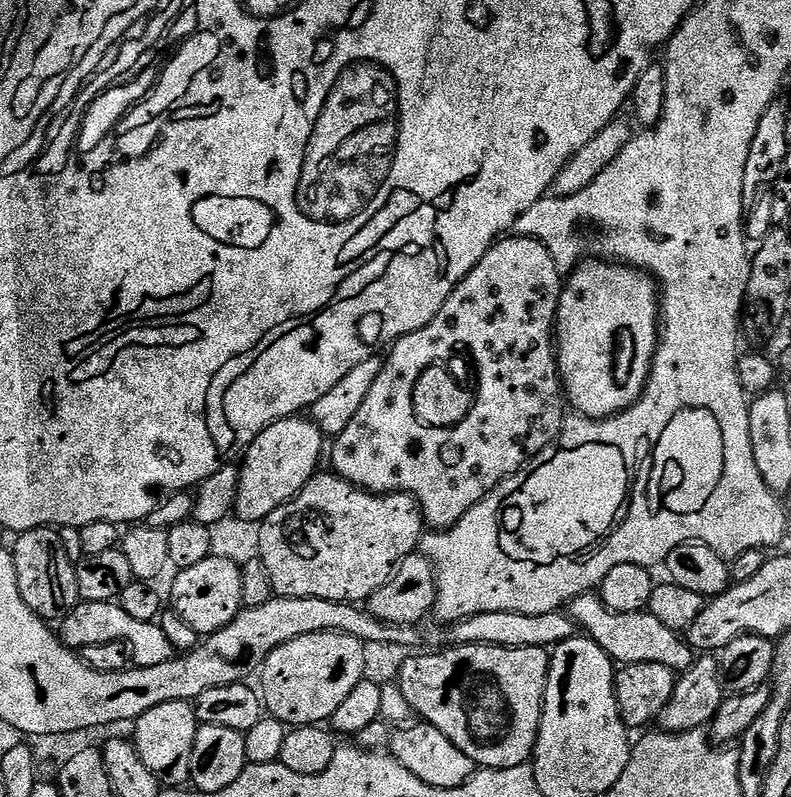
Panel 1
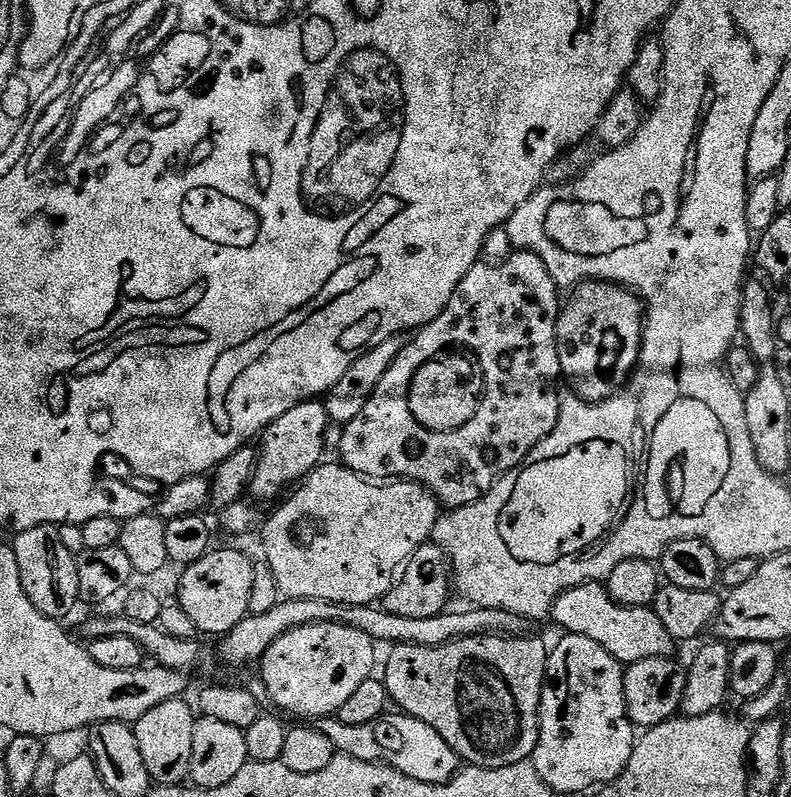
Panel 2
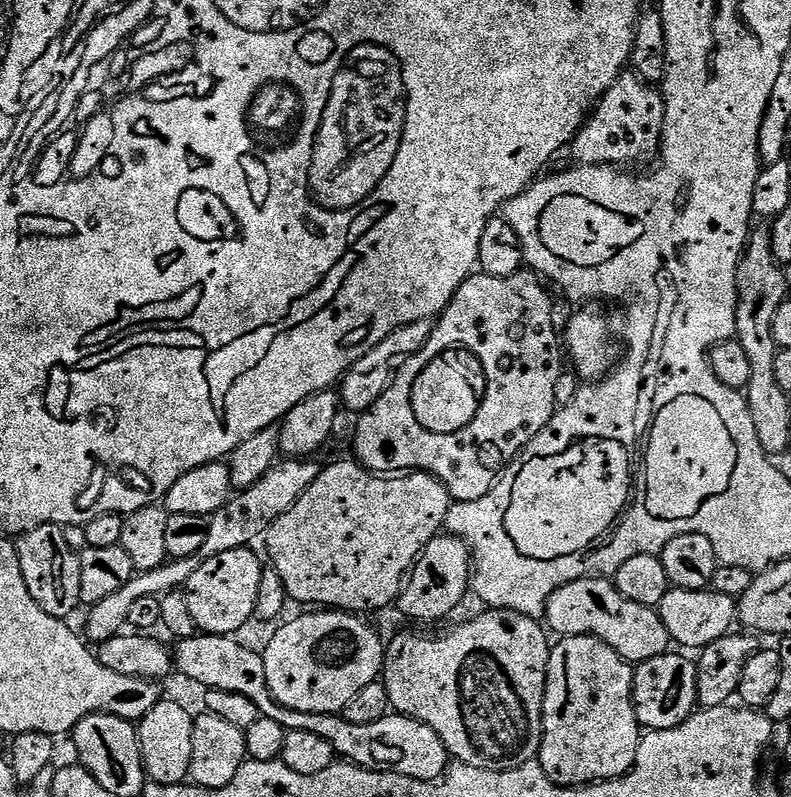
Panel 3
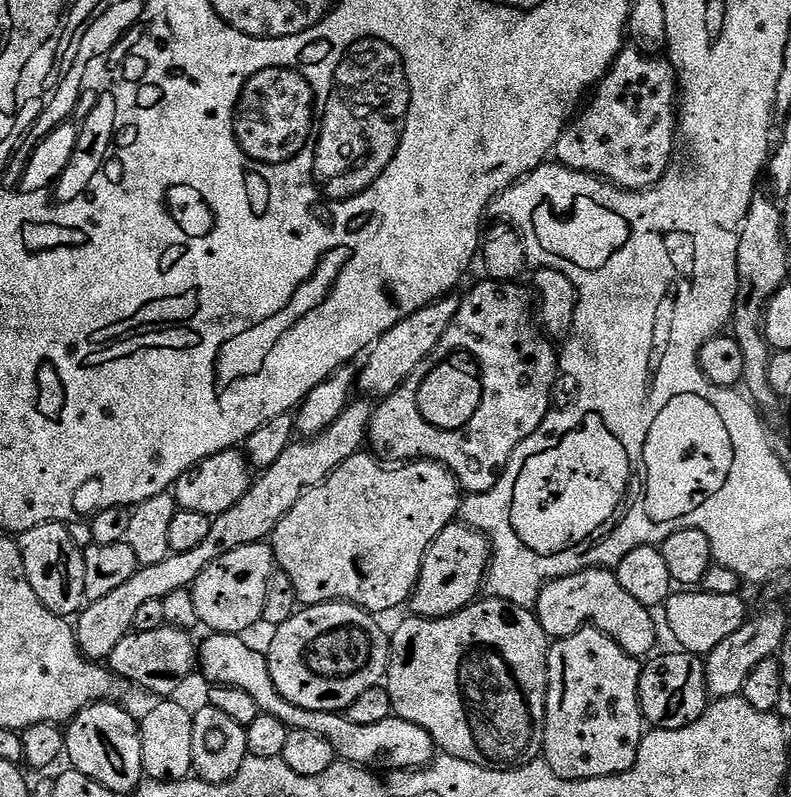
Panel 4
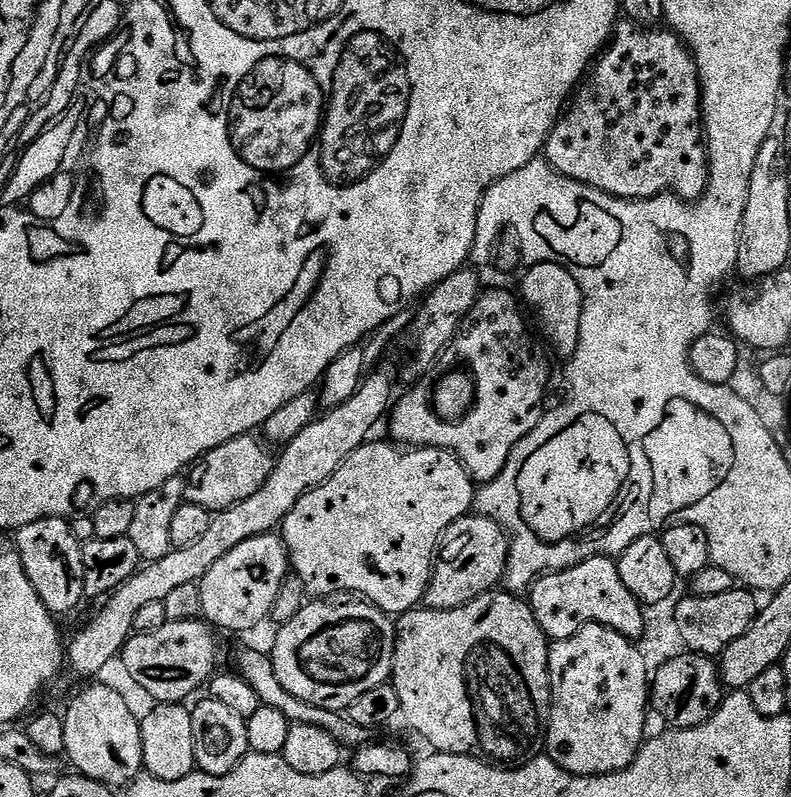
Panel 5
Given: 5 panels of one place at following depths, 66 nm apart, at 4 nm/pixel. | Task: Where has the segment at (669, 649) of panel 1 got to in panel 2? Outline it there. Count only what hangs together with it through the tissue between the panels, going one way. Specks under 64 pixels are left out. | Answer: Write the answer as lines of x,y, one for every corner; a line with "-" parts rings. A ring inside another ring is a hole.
603,583
583,584
566,590
552,607
551,619
570,636
594,638
620,664
642,662
642,658
672,656
674,641
670,630
662,626
658,614
651,608
631,608
615,604

